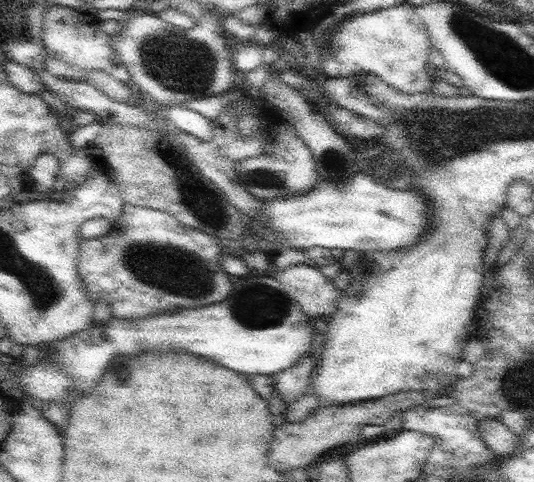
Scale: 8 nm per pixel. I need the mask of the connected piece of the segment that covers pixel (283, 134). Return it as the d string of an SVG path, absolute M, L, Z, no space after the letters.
M280 119L277 124L273 124L273 139L275 139L275 149L271 151L271 155L261 154L261 156L245 158L237 162L238 181L245 186L245 189L251 191L253 197L263 201L303 194L311 190L319 179L315 156L299 137L292 123Z

